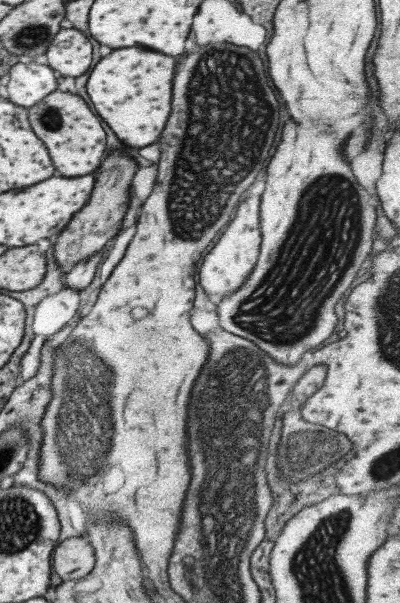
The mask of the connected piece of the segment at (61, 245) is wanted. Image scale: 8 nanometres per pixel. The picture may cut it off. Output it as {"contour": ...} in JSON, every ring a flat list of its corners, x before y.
{"contour":[[122,150,108,152,102,160,102,168,94,172,95,183,89,200,78,210,68,221,68,224,61,230,55,248,55,261,60,266,67,266,67,262,85,261,87,258,100,253,108,244,110,239,115,239,127,213,128,202,131,197,131,184,139,164,134,157,124,154]]}

